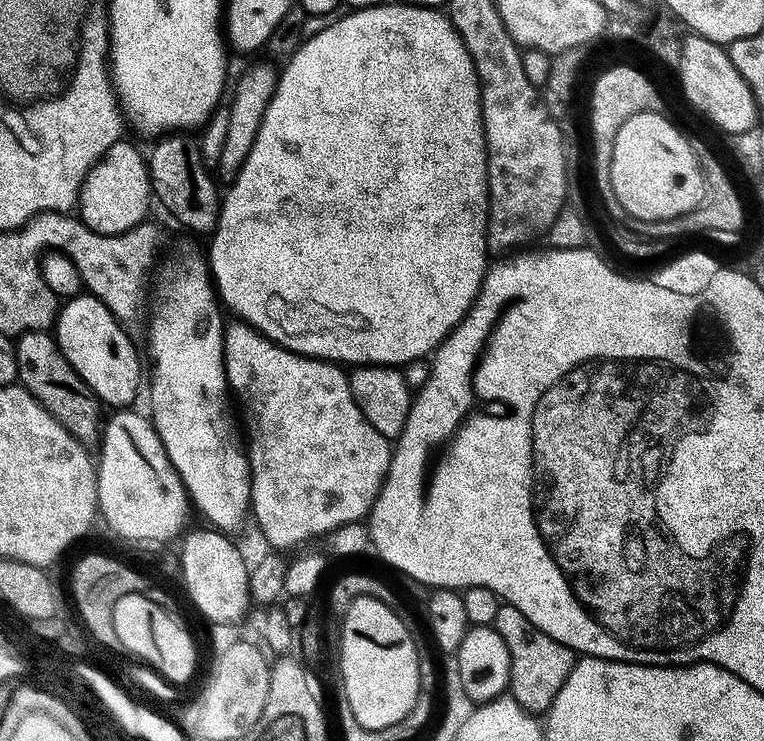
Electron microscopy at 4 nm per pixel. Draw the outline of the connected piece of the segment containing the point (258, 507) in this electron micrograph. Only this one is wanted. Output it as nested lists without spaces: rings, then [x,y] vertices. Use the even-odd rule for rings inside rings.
[[[232,322],[227,325],[224,329],[224,372],[228,376],[228,386],[231,392],[231,395],[234,397],[236,395],[236,400],[240,403],[240,408],[244,411],[244,424],[242,420],[242,428],[248,431],[248,440],[246,436],[246,451],[248,454],[248,471],[252,477],[252,503],[250,505],[251,515],[256,516],[256,522],[260,526],[260,532],[262,535],[268,539],[268,544],[272,548],[296,548],[299,544],[304,544],[307,540],[316,540],[319,541],[321,538],[328,535],[329,532],[332,532],[338,526],[343,524],[354,524],[360,521],[363,521],[367,517],[368,513],[372,511],[374,502],[378,498],[380,493],[380,487],[384,484],[384,479],[388,473],[388,467],[390,466],[390,458],[392,457],[393,445],[388,441],[382,434],[378,434],[378,430],[374,430],[374,426],[370,426],[370,422],[366,422],[366,418],[362,414],[362,410],[358,410],[358,402],[354,402],[354,394],[350,394],[350,382],[348,381],[348,372],[345,371],[343,367],[339,364],[333,364],[327,360],[315,360],[313,356],[303,356],[297,352],[291,352],[286,350],[282,346],[278,346],[272,340],[268,340],[260,332],[256,332],[248,324],[243,322]]]

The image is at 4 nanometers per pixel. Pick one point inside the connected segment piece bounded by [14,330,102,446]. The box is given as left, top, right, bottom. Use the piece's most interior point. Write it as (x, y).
(43, 371)

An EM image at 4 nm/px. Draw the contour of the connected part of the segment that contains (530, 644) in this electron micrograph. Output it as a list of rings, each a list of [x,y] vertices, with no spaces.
[[[501,603],[494,627],[498,634],[502,634],[502,638],[512,650],[512,669],[510,670],[512,699],[528,712],[547,713],[558,690],[562,690],[566,682],[568,670],[575,666],[577,657],[570,654],[569,649],[564,645],[557,644],[555,640],[539,632],[517,608],[509,604]]]

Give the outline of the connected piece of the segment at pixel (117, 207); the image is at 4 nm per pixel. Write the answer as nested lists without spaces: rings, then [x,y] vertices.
[[[121,138],[104,152],[102,159],[87,172],[79,188],[77,213],[79,219],[95,233],[117,236],[128,232],[145,221],[150,202],[152,184],[149,178],[147,161],[143,153]]]

